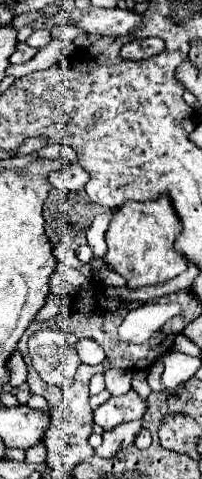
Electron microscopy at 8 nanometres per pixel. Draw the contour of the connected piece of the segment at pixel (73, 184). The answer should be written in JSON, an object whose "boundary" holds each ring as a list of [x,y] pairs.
{"boundary":[[[63,161],[67,167],[63,167],[61,171],[55,171],[49,175],[49,181],[57,187],[57,189],[69,189],[69,191],[81,191],[85,189],[87,181],[89,181],[89,173],[85,173],[85,169],[79,163],[71,163],[71,161]]]}

